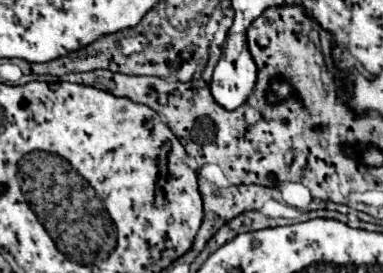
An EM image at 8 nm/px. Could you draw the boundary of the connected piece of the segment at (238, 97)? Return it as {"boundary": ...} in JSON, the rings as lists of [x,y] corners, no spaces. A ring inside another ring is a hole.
{"boundary":[[[242,51],[236,61],[218,61],[212,77],[212,95],[228,111],[238,109],[254,91],[258,67],[250,51]]]}

